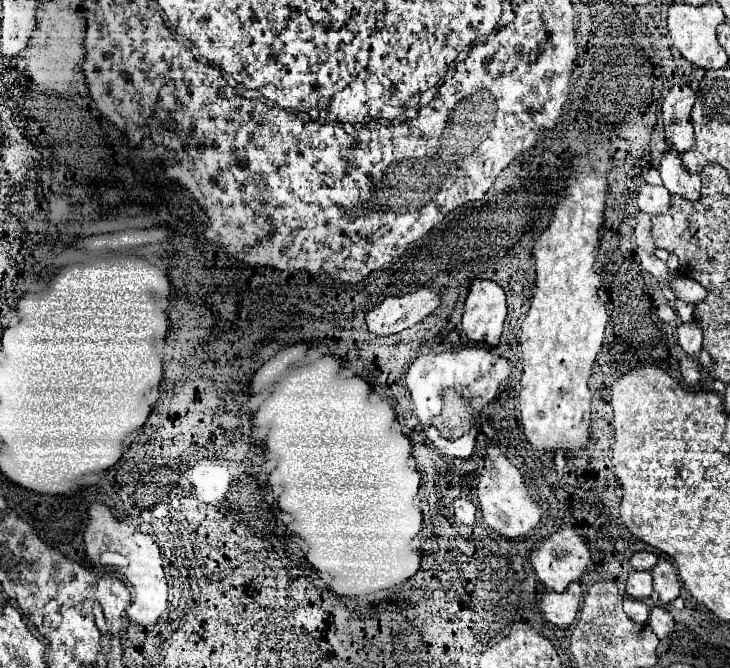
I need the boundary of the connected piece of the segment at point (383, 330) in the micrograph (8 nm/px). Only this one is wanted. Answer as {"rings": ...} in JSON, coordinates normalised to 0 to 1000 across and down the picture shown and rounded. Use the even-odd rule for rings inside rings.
{"rings":[[[575,431],[556,443],[534,443],[518,461],[501,470],[504,497],[512,503],[534,503],[551,497],[584,476],[603,455],[603,440]]]}

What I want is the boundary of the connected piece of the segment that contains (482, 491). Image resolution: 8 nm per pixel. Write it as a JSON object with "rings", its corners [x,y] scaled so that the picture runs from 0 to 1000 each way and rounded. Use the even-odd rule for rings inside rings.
{"rings":[[[668,668],[663,677],[663,701],[655,719],[653,740],[662,775],[670,790],[688,802],[710,805],[726,796],[742,772],[742,760],[729,749],[710,701],[688,680],[682,668]]]}

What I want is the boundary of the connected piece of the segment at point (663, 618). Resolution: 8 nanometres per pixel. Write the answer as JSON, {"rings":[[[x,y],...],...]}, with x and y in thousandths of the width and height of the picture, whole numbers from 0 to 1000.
{"rings":[[[896,907],[896,910],[890,913],[888,934],[890,934],[890,940],[896,943],[896,949],[899,949],[904,958],[910,958],[910,955],[921,946],[923,925],[921,925],[921,919],[918,919],[912,910],[907,910],[907,907]]]}

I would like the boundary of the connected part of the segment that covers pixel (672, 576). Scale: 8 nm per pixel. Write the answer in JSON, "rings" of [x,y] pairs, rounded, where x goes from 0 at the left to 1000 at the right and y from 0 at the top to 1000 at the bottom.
{"rings":[[[907,838],[901,841],[896,850],[893,850],[893,862],[896,862],[896,883],[904,889],[904,898],[910,904],[921,901],[923,895],[929,895],[932,889],[932,865],[929,865],[929,856],[926,850],[921,847],[921,841],[915,838]]]}

